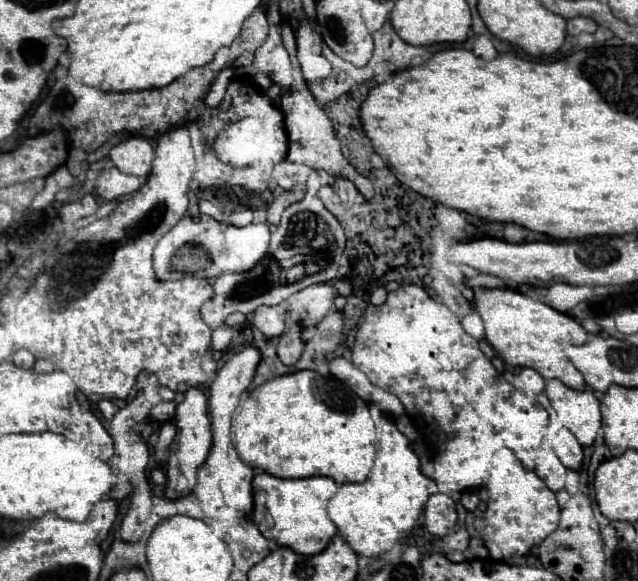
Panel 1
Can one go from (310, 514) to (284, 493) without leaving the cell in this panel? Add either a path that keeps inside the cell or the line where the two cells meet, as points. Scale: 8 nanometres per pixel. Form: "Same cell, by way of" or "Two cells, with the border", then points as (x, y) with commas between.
Same cell, by way of (304, 499)

